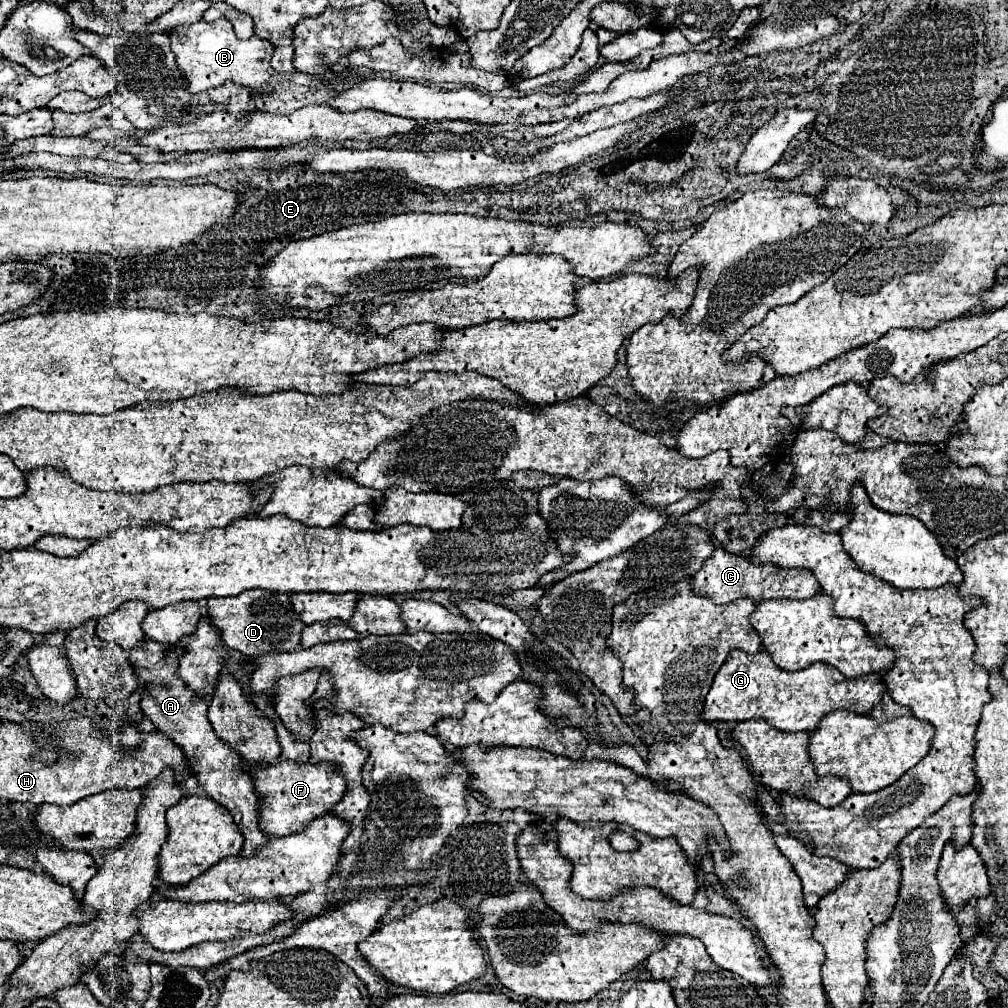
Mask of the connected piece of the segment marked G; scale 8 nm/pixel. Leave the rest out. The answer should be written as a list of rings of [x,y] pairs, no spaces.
[[[741,650],[729,652],[719,674],[715,674],[711,690],[703,706],[703,718],[713,720],[751,720],[763,718],[777,730],[785,732],[813,732],[819,726],[819,720],[833,710],[851,710],[857,714],[869,714],[873,704],[885,692],[881,674],[871,672],[857,678],[843,676],[837,668],[829,664],[813,664],[805,670],[787,672],[779,668],[767,650],[757,654],[747,654]]]

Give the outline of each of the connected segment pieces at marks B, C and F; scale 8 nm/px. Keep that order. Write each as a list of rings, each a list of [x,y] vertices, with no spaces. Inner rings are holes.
[[[219,18],[213,22],[199,20],[189,26],[177,26],[169,32],[169,38],[171,50],[177,58],[177,66],[183,74],[183,80],[187,82],[187,92],[191,94],[217,88],[227,80],[255,90],[263,90],[269,86],[275,74],[271,68],[273,44],[257,36],[251,36],[249,40],[237,38],[227,18]]]
[[[715,548],[713,556],[703,562],[703,568],[693,578],[693,590],[699,594],[709,596],[715,604],[729,604],[737,598],[751,598],[755,602],[773,600],[773,598],[797,598],[805,600],[819,594],[819,584],[811,570],[797,570],[797,568],[777,568],[775,564],[757,564],[747,556],[729,554],[725,548]]]
[[[277,762],[273,766],[249,764],[247,774],[255,784],[255,794],[259,796],[259,826],[267,836],[287,836],[333,810],[333,806],[345,794],[345,778],[329,764],[297,764],[297,762]]]

